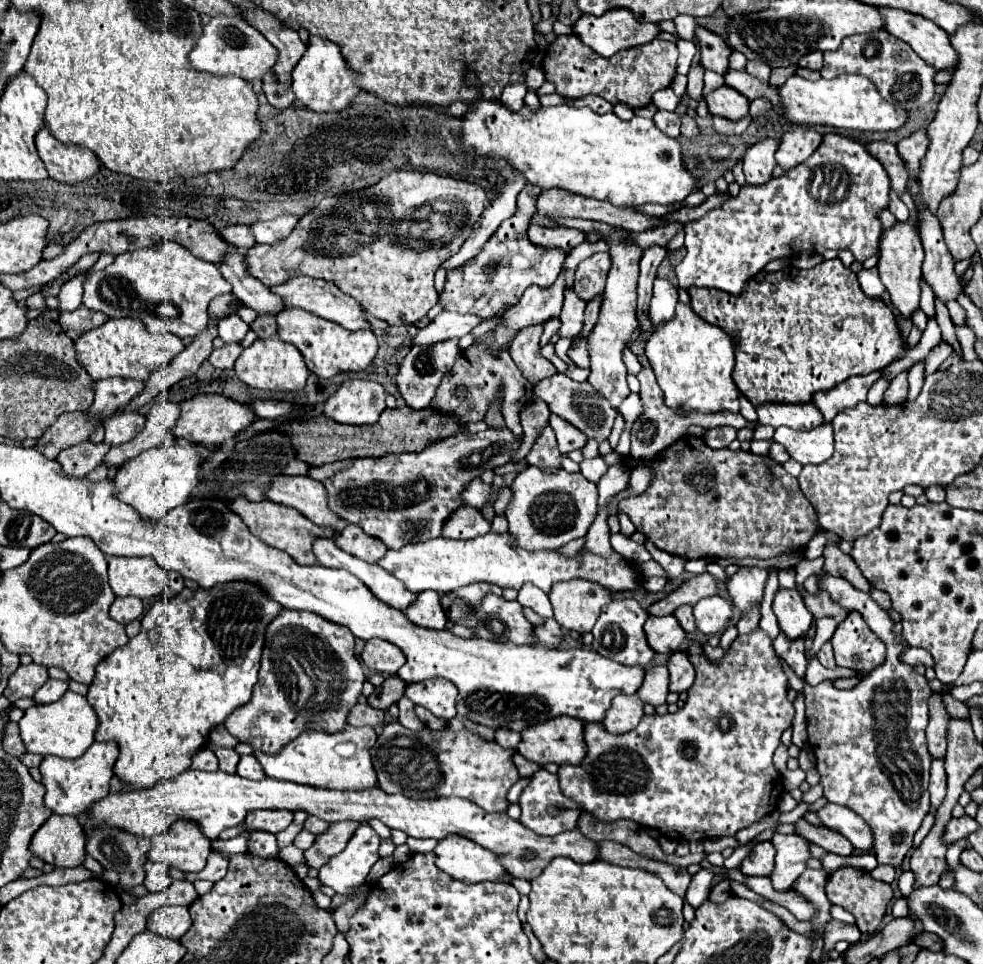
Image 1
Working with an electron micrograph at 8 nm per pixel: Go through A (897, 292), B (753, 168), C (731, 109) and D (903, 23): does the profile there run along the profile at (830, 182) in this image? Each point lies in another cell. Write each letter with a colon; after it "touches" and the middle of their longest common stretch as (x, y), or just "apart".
A: touches (879, 241)
B: touches (758, 185)
C: apart
D: apart

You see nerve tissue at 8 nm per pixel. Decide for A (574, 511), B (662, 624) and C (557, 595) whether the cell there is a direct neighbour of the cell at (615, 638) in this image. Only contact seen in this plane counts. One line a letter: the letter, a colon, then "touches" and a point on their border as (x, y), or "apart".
A: apart
B: touches (646, 637)
C: touches (600, 611)

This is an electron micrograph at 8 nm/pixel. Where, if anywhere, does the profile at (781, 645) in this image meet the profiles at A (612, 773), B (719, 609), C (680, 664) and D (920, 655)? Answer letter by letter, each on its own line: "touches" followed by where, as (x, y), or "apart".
A: touches (774, 650)
B: apart
C: apart
D: apart

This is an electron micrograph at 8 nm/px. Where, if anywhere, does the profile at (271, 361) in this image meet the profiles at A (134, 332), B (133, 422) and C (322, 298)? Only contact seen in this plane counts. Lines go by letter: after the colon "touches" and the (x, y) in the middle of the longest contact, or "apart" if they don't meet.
A: apart
B: apart
C: apart

